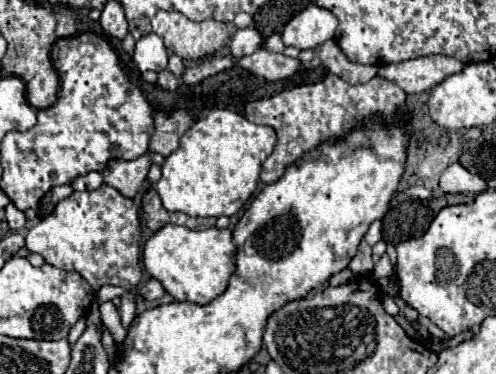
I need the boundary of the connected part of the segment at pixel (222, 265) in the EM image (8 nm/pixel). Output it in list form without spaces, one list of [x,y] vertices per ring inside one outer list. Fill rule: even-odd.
[[[168,224],[148,238],[144,244],[144,266],[164,290],[178,302],[208,304],[228,288],[228,280],[236,270],[236,244],[230,230],[190,230],[186,226]]]

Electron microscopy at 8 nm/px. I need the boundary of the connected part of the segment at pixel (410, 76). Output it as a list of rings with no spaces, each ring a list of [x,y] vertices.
[[[422,56],[422,58],[398,62],[398,64],[384,64],[384,66],[378,68],[378,74],[382,78],[398,84],[404,92],[416,94],[416,92],[422,92],[422,90],[432,90],[436,84],[440,84],[442,80],[452,76],[456,72],[456,64],[458,62],[454,58],[448,58],[448,56]]]

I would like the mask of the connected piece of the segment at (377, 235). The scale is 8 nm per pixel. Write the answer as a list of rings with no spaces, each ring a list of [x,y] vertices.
[[[376,220],[370,225],[370,228],[364,236],[364,240],[370,244],[370,246],[374,246],[382,240],[382,222],[380,220]]]

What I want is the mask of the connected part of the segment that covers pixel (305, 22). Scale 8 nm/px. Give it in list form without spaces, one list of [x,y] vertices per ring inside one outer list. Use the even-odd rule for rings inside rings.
[[[310,4],[286,24],[282,40],[286,46],[296,46],[298,50],[316,48],[334,36],[336,26],[338,18],[330,10]]]

